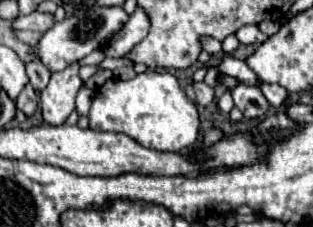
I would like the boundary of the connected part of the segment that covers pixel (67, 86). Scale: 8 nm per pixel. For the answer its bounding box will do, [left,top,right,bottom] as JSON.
[40,62,82,124]

